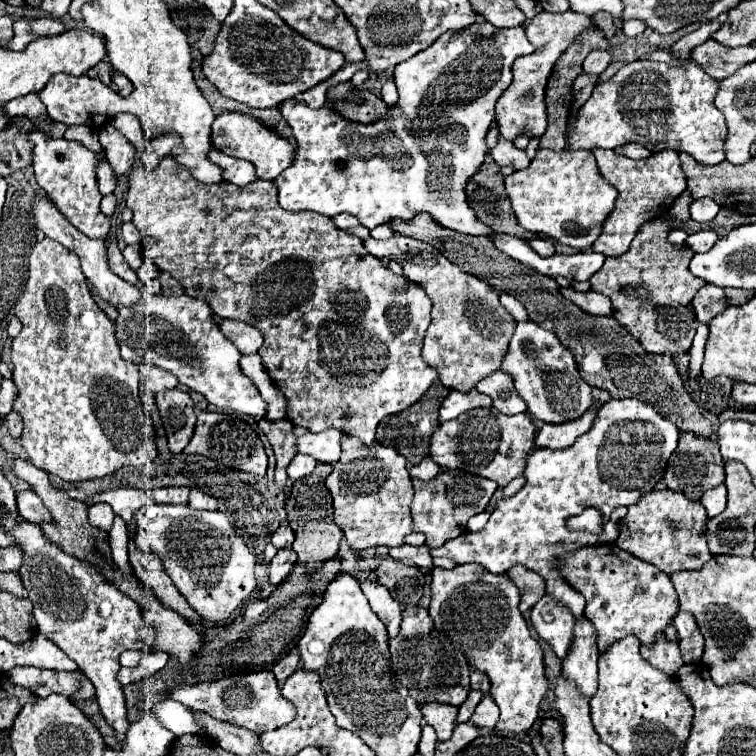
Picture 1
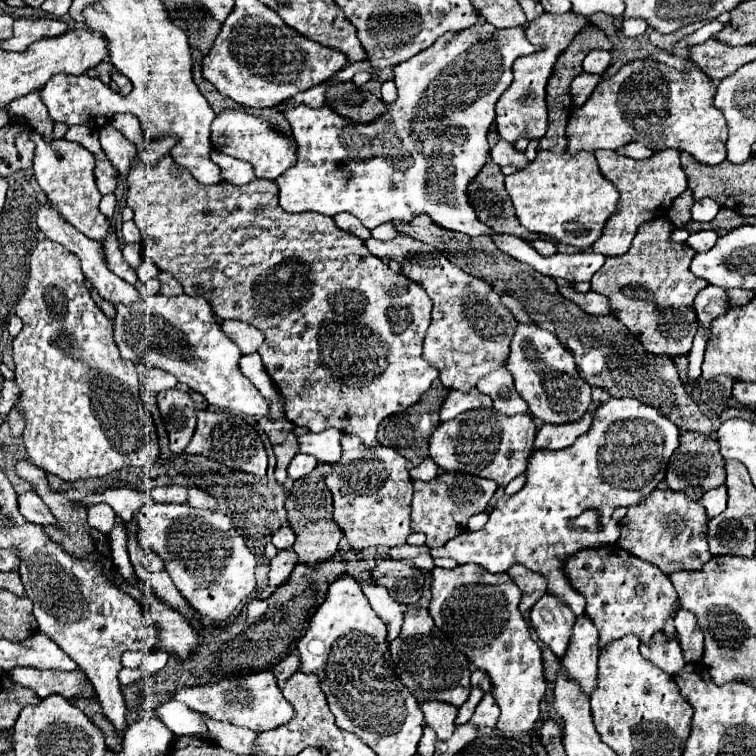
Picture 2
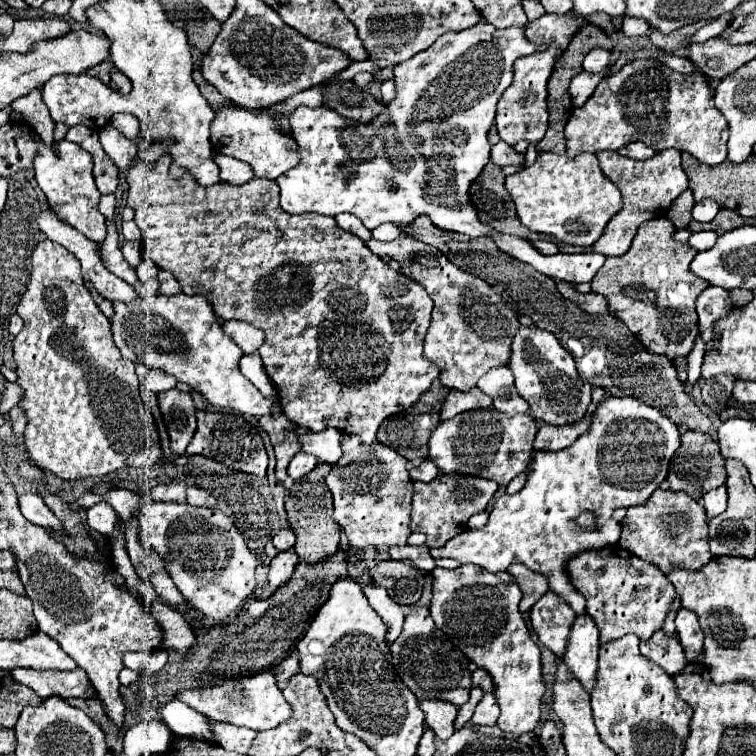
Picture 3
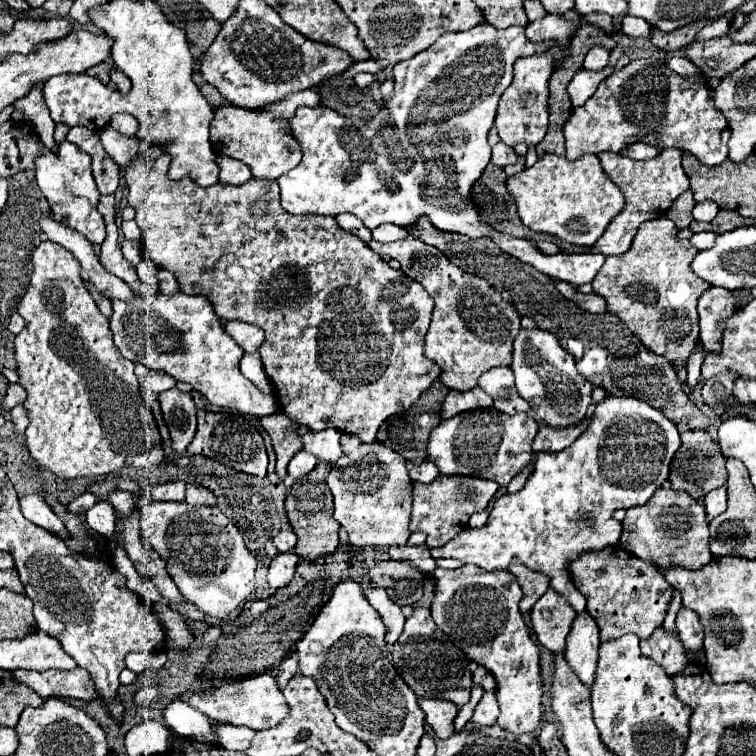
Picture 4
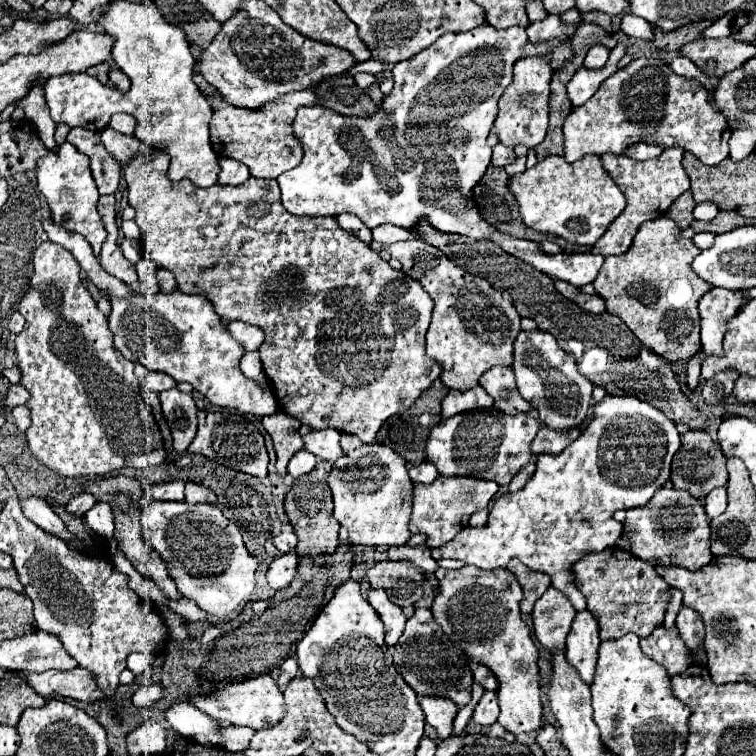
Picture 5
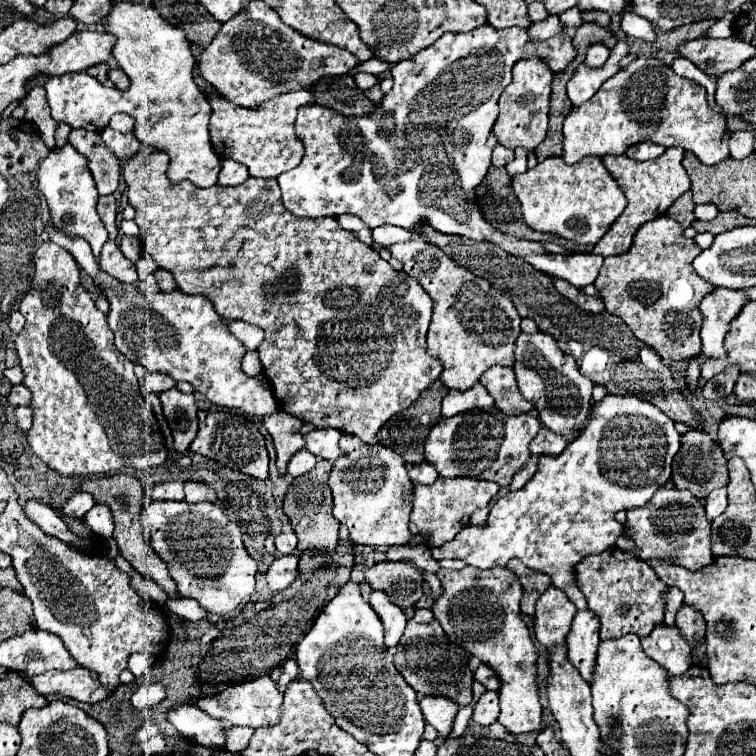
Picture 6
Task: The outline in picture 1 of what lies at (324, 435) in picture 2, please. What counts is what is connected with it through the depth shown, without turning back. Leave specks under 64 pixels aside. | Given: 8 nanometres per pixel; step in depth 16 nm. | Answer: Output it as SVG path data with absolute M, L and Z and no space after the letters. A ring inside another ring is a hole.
M328 428L320 433L307 433L298 437L298 452L310 454L318 462L334 464L340 460L340 438L342 432Z

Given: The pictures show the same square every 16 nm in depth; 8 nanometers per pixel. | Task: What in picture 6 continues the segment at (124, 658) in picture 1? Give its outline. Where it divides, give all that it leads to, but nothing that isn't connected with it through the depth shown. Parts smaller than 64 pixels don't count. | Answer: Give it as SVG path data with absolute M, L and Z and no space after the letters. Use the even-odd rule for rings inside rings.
M132 654L128 660L128 670L136 676L136 678L144 678L152 668L150 656L148 654Z

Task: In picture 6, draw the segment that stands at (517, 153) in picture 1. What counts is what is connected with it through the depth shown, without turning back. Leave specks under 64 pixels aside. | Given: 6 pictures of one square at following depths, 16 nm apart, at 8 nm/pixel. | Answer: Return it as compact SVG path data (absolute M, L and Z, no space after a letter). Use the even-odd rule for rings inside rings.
M496 146L492 152L492 164L494 166L506 166L508 162L512 162L512 150L504 148L504 146Z

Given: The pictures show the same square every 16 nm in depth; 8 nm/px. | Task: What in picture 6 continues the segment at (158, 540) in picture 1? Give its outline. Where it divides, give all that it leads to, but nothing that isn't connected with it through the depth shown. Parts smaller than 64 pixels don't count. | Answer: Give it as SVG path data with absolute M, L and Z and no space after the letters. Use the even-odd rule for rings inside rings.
M154 500L144 506L142 520L156 554L166 562L170 576L184 596L198 600L202 608L218 616L234 612L242 600L250 598L254 592L258 564L248 556L242 544L240 528L228 520L220 504Z

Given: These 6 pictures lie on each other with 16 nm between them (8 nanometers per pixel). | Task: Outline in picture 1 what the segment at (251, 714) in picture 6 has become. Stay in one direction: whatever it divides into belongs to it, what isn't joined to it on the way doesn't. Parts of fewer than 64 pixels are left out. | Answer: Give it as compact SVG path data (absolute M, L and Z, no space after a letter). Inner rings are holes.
M272 670L238 672L236 676L226 676L216 684L200 684L200 688L178 688L176 692L172 692L170 698L186 704L188 708L206 712L216 720L230 722L240 728L248 728L256 734L266 730L276 730L292 722L292 716L296 716L292 704L282 696Z

